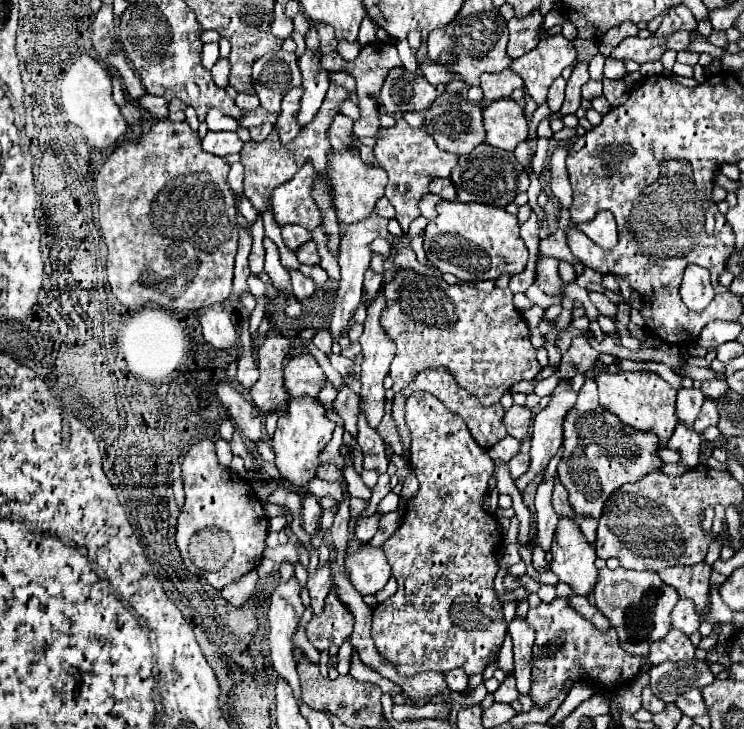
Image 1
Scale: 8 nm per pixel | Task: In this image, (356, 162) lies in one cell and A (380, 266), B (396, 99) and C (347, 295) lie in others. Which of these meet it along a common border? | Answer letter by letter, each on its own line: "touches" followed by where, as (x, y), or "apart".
A: apart
B: apart
C: touches (358, 220)

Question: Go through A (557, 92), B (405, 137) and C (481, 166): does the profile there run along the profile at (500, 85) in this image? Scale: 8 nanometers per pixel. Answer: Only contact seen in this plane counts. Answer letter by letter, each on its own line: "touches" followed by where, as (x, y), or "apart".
A: apart
B: apart
C: apart

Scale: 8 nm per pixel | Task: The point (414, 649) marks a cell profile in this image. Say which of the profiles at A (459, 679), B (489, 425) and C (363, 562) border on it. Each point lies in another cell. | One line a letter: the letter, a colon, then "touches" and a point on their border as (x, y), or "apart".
A: touches (456, 669)
B: touches (448, 409)
C: touches (387, 560)

